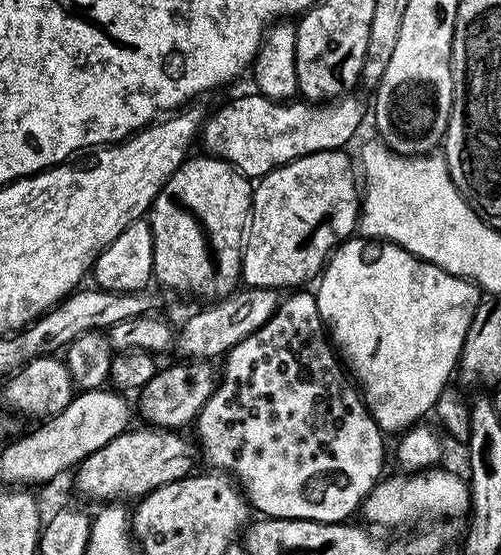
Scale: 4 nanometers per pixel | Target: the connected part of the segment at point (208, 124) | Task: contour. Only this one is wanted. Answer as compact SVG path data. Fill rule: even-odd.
M258 92L245 94L242 98L233 98L226 106L218 108L214 114L210 113L202 122L199 131L199 146L206 155L222 158L229 162L250 180L260 180L275 168L286 166L303 156L311 156L315 152L340 150L348 147L348 142L357 134L361 121L367 118L367 106L360 102L357 96L335 98L331 102L310 102L308 100L277 101L265 98Z

